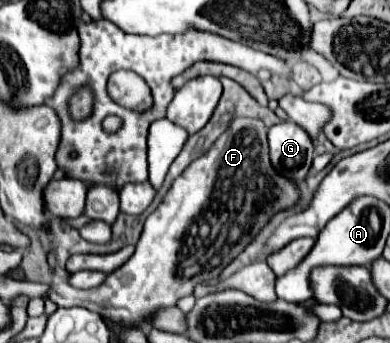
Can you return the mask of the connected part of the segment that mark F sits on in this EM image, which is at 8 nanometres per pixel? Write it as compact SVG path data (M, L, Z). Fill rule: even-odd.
M236 118L228 132L200 158L196 158L182 176L178 176L164 196L162 204L146 218L142 236L136 244L132 258L118 270L106 276L98 288L78 290L66 282L54 284L48 298L58 306L84 306L94 310L116 324L140 324L162 306L174 306L180 298L192 294L192 288L206 280L216 280L220 272L254 240L254 236L270 222L276 212L294 208L300 202L298 182L278 176L268 156L266 134L268 128L262 120Z

